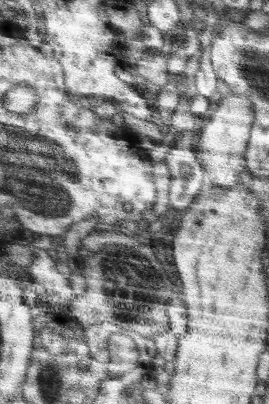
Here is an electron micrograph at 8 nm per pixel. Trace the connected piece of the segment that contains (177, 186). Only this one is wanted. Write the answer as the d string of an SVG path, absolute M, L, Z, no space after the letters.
M184 132L172 152L165 156L172 170L172 206L176 210L188 210L204 188L205 165L200 164L194 144L194 132Z

